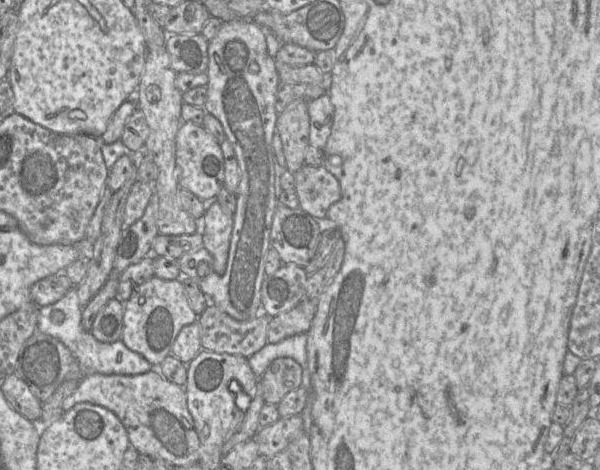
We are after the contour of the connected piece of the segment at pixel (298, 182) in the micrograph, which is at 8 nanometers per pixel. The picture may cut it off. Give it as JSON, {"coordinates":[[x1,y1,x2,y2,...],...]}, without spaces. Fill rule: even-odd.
{"coordinates":[[304,164,294,177,300,208,316,219,325,218,329,207,341,198,338,179,323,165]]}

